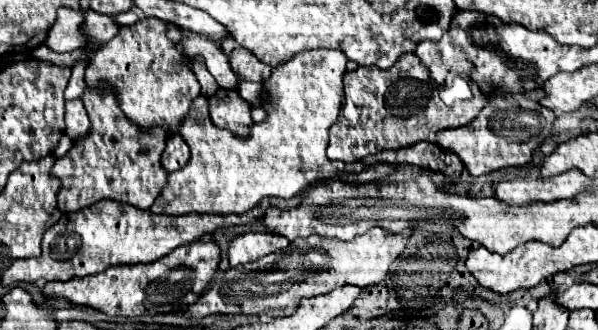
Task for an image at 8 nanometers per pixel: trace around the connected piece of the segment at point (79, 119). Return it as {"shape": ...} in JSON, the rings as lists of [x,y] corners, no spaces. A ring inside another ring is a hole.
{"shape":[[[80,99],[66,101],[66,131],[64,133],[72,141],[78,141],[90,133],[90,119]]]}

